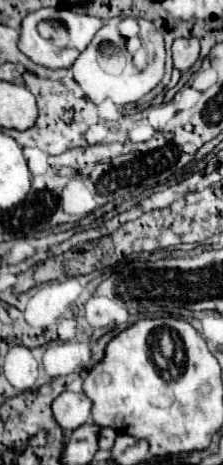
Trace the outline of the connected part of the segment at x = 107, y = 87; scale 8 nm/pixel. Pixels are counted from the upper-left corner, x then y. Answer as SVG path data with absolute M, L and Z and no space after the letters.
M112 17L104 21L104 25L98 29L90 45L78 55L76 63L72 65L72 75L74 81L82 87L84 97L92 103L102 103L104 99L112 99L116 105L126 105L126 103L136 103L142 99L146 93L150 93L164 75L164 39L156 31L156 27L146 21L138 19L140 23L140 39L142 41L154 41L154 51L148 53L148 65L144 69L138 69L126 49L126 39L118 33L118 17Z

